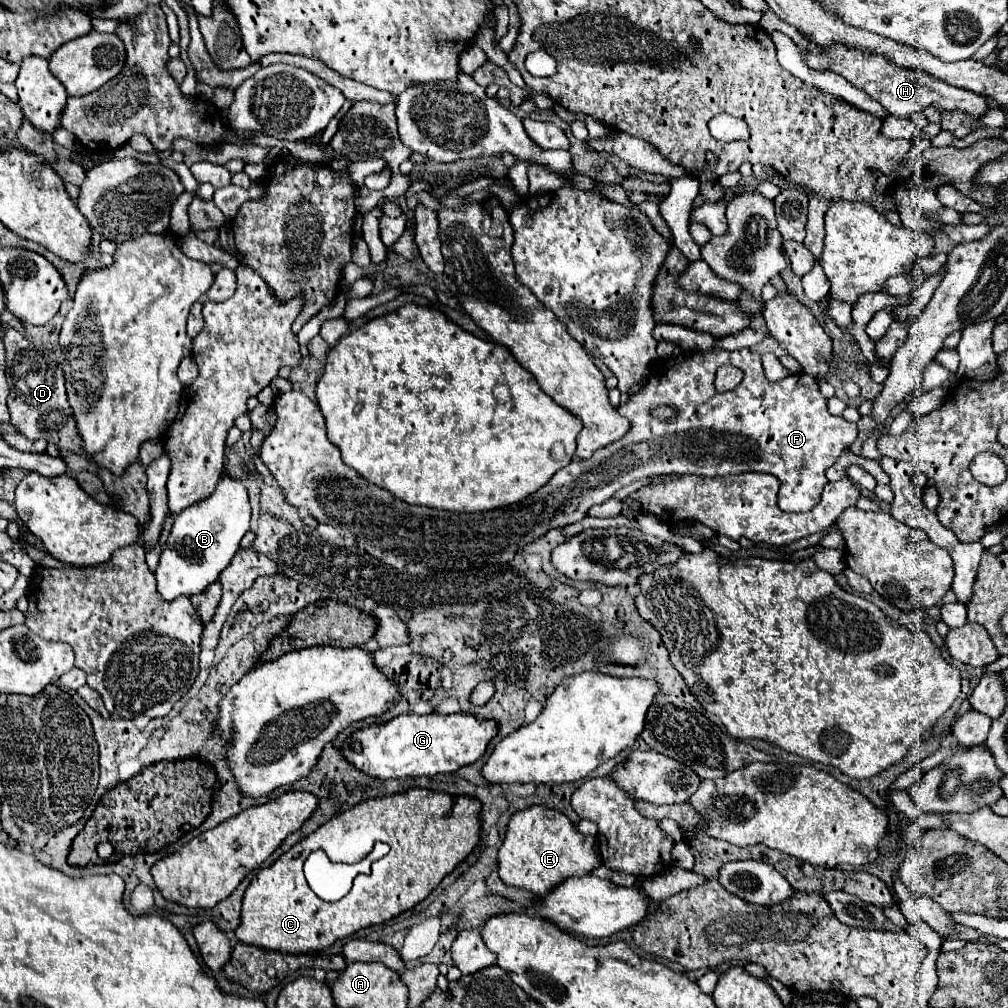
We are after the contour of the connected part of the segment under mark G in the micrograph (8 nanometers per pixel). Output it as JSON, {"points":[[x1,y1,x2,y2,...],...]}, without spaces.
{"points":[[398,715,386,723,376,723,366,729,354,731,346,747,360,747,360,751,346,753,346,759,364,775,376,779,406,779,406,777,432,777,438,773,454,773,462,765,474,763,484,755,490,739,496,735,494,721,478,723,476,717,456,715]]}

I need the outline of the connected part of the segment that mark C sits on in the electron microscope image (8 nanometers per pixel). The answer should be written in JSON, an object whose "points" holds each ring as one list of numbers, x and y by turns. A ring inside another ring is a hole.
{"points":[[408,789,398,795,380,797,380,799,368,799,358,803,354,809,348,809,340,813,338,817,330,819,322,827,318,827,312,835,298,841,290,851,286,851,274,865,260,869,244,895,242,901,242,917,240,925,234,931,234,937,238,943,250,943,254,947,262,947,266,951,278,951,278,953,316,953,324,951,330,945,334,945,342,937,350,937,362,927,384,923,396,915,400,915,406,909,412,909,416,903,420,903,452,869,462,863,472,851,474,845,478,845,478,831,480,831,480,819,478,819,478,801,470,797,458,797,456,801,450,795,428,791,428,789],[376,841,384,841,390,845,390,853,382,857,380,861,372,863,370,875,358,875,354,879,352,889,348,895,344,895,340,901,328,903,318,899,318,895,308,887,302,865,306,857,318,849,322,849,330,861,336,863,356,863,364,859]]}

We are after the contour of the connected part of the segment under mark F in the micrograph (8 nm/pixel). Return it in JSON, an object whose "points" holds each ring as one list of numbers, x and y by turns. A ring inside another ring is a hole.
{"points":[[740,349,740,351,716,351,716,353,680,353,672,359,658,359,658,363,652,367,650,371,650,379,648,383,644,385,644,389,636,395,630,397,630,403,624,405,624,407,618,407,618,411,632,423,632,429,616,443,604,447,604,449,598,449,590,459,586,461,580,461,580,459,572,459,570,465,566,465,564,469,560,469,542,489,538,489,536,493,528,495,526,499,522,499,520,503,514,503,510,507,502,507,502,509,494,509,494,511,486,511,486,513,452,513,452,511,438,511,438,509,430,509,430,507,418,507,418,505,406,505,406,503,398,503,394,499,394,495,390,495,386,489,380,489,372,483,368,483,364,477,360,477,354,469,350,469,348,465,342,463,340,459,340,451,326,439,326,427,324,427,324,415,320,411,320,407,308,399,304,393,300,391,290,391,290,393,284,393,284,395,278,395,274,399,274,405,272,405,274,413,276,413,276,423,272,425,272,431,270,435,266,437,264,445,262,445,262,453,260,453,260,459,262,463,270,469,270,473,274,475,274,479,278,481,278,487,282,489,284,493,284,499,286,503,290,503,292,507,296,509,308,509,310,515,318,521,318,523,328,523,332,527,336,527,340,531,340,535,344,539,354,539,358,545,366,545,366,553,370,553,372,557,376,555,378,561,402,571,402,573,410,573,410,575,434,575,438,571,466,571,470,567,486,567,486,565,500,565,500,563,510,563,516,555,516,551,520,551,526,543,530,541,536,541,538,537,542,537,544,533,548,533,550,529,562,529,570,523,576,523,580,519,586,517,588,509,592,505,600,505,604,501,608,501,618,489,626,487,626,485,632,485,634,481,638,479,646,479,646,477,662,477,662,475,670,475,670,473,676,473,676,475,706,475,706,477,718,477,718,475,730,475,730,473,748,473,748,471,760,471,760,473,772,473,780,479,782,487,780,487,780,497,784,497,784,503,780,503,780,507,784,511,810,511,818,501,820,501,820,495,822,495,822,489,824,485,828,483,826,479,826,469,832,467,840,453,850,447,856,437,858,437,858,427,856,423,848,423,846,419,842,417,834,417,830,415,828,411,828,399,820,393,820,385,818,385,818,379,814,379,812,375,806,375,806,373,800,373,800,375,788,375,780,381,768,381,766,375,764,375,764,367,762,367,762,359,760,359,760,353,756,351,750,351,750,349],[722,365,734,365,738,367,742,373,744,373,744,379,742,383,732,389,732,391,726,391,726,393,718,393,716,387,714,387,714,377,716,377,716,371,718,367],[658,407,670,407,676,415,672,415,668,421,658,421,654,415,652,415,652,409,658,409]]}

